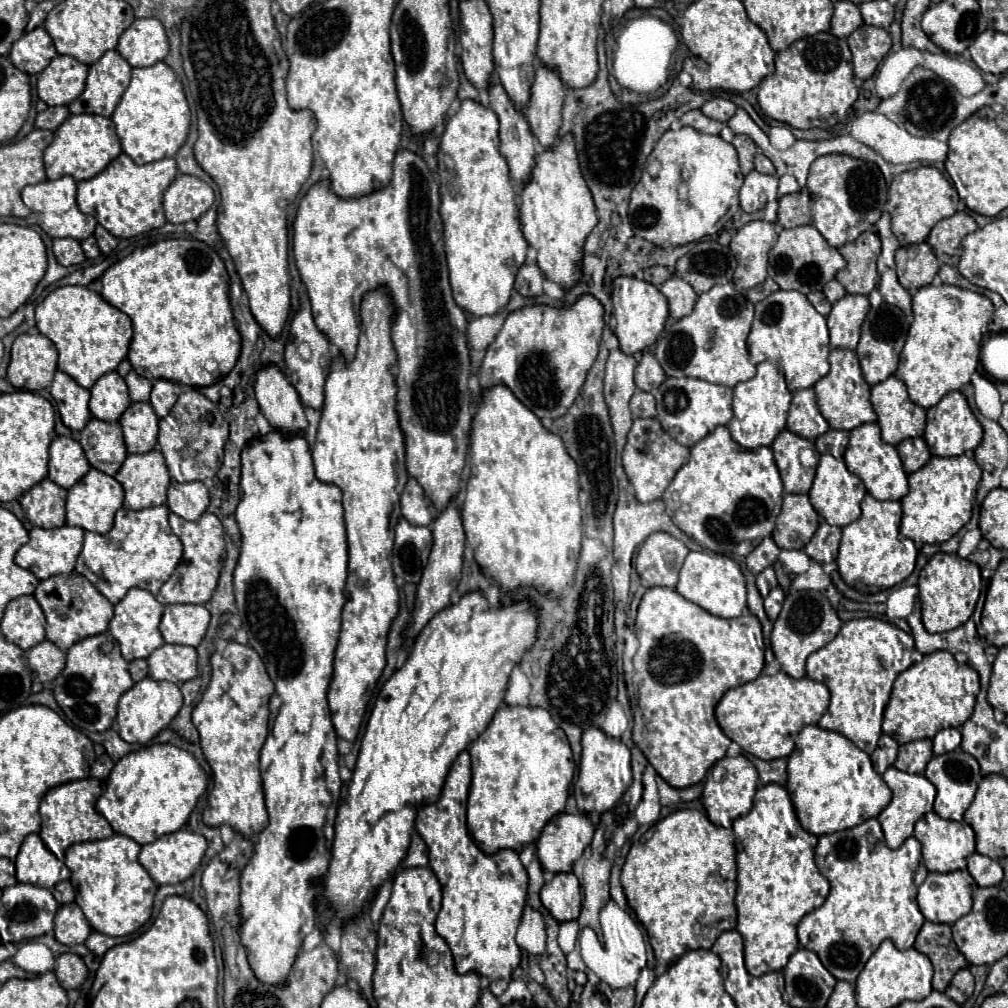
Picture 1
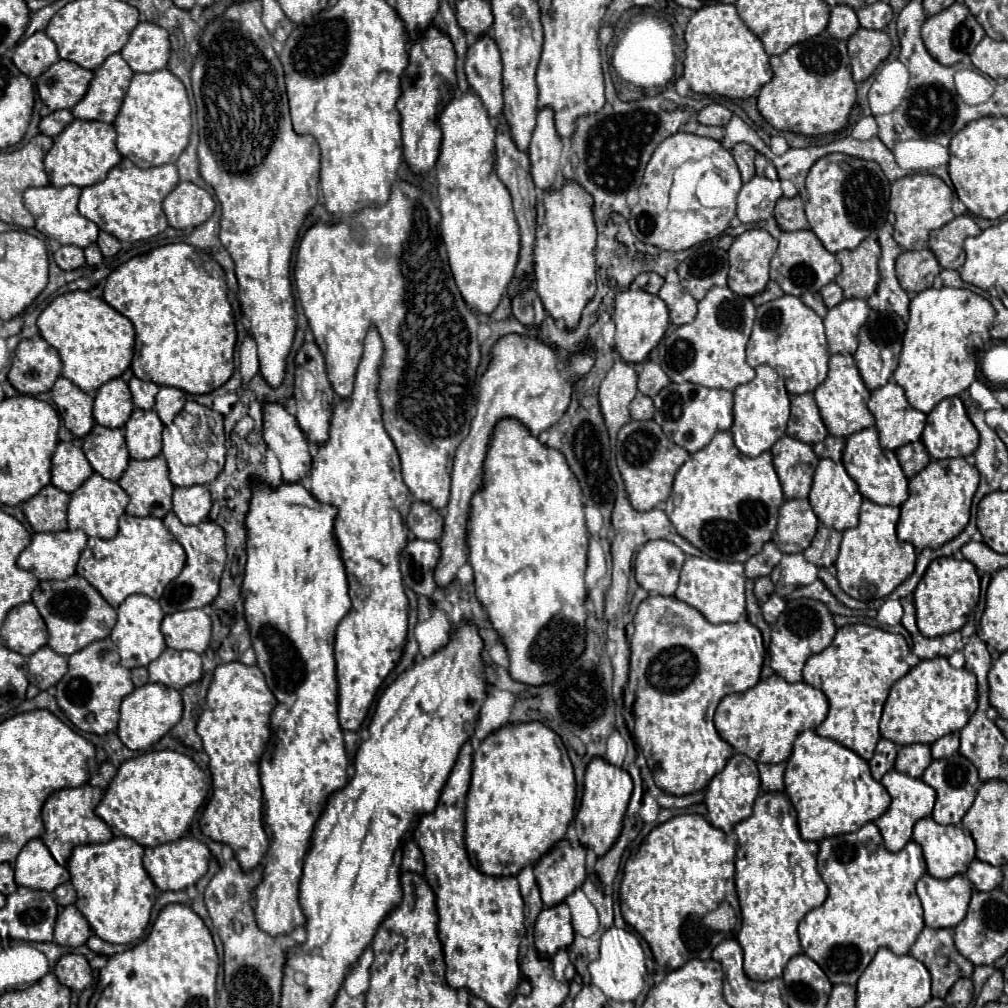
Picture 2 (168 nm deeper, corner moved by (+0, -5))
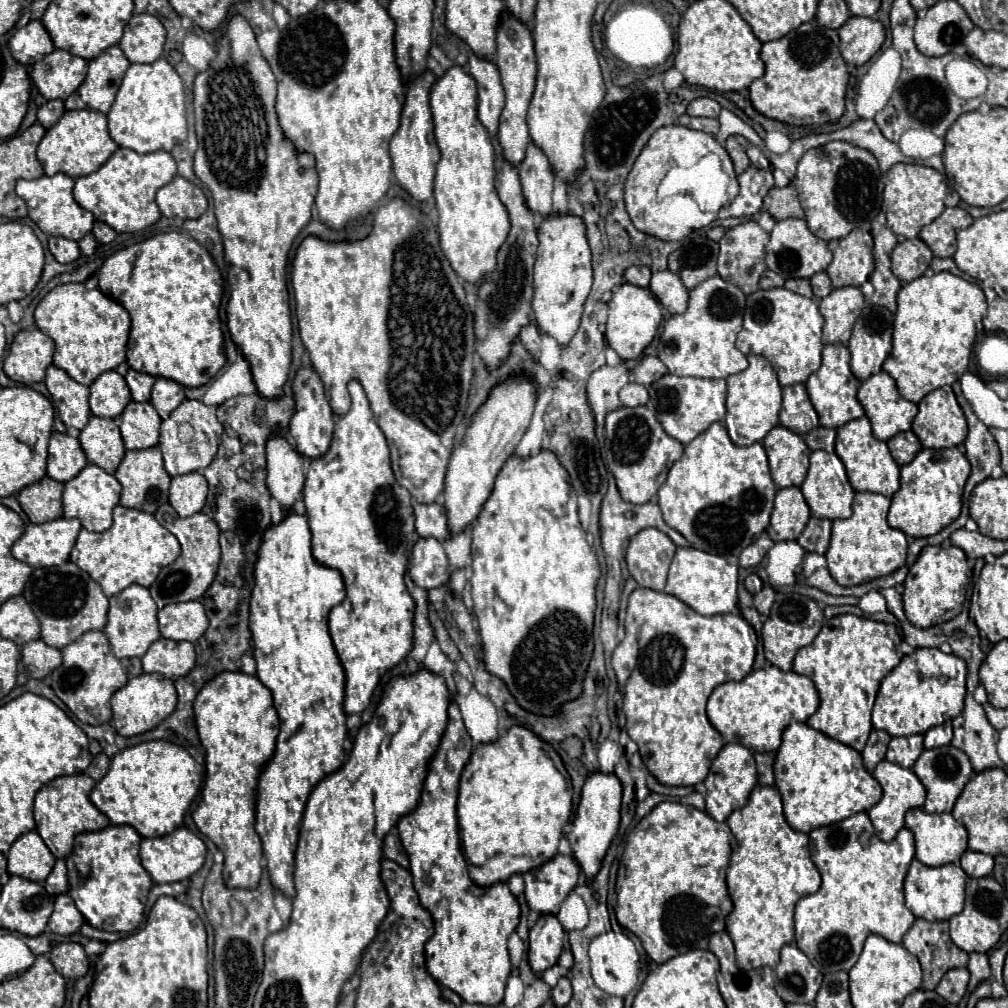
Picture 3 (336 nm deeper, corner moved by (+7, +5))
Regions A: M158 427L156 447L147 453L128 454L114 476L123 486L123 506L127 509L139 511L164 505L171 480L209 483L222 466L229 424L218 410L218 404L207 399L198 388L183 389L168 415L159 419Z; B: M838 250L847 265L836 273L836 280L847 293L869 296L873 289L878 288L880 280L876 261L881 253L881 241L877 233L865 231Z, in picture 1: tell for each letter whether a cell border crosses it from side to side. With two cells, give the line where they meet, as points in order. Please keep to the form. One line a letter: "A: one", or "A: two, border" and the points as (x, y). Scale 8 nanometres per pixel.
A: two, border (154, 448), (161, 453), (166, 469), (172, 479)
B: one

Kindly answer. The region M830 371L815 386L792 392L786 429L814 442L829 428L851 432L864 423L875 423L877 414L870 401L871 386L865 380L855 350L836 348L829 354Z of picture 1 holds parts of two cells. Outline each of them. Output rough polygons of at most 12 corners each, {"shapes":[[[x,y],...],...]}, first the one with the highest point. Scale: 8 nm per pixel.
{"shapes":[[[832,349],[814,389],[830,428],[875,423],[855,350]],[[814,389],[792,392],[786,429],[814,442],[830,428]]]}

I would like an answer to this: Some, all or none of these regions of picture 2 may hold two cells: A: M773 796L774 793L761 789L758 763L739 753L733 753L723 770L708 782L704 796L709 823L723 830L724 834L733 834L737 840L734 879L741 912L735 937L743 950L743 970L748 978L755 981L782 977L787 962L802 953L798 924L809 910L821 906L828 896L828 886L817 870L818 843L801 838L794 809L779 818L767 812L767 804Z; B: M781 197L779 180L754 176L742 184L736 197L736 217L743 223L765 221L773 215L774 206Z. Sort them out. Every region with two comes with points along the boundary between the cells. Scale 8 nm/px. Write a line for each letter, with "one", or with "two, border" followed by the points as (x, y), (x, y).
A: two, border (761, 790), (754, 800), (752, 811), (734, 826), (733, 833)
B: one

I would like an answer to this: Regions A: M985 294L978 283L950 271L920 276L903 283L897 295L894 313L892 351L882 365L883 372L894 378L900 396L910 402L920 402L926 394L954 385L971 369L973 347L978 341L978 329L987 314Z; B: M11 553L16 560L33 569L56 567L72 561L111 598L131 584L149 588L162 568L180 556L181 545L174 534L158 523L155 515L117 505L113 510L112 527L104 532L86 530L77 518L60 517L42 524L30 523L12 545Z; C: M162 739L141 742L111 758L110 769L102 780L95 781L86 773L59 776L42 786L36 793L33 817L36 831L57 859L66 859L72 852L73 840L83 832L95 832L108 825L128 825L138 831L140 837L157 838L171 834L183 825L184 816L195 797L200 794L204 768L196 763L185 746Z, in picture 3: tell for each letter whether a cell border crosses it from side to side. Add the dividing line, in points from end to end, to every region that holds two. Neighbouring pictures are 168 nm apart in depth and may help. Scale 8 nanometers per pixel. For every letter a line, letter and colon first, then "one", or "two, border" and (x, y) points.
A: one
B: two, border (83, 527), (77, 533), (75, 543), (69, 553), (69, 560)
C: two, border (97, 781), (88, 796), (111, 824)

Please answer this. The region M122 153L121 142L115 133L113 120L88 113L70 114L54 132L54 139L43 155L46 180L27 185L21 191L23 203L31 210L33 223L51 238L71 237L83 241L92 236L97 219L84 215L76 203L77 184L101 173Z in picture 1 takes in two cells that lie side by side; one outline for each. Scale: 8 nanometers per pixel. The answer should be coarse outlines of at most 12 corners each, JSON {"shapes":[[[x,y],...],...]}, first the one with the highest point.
{"shapes":[[[70,114],[44,151],[46,179],[101,173],[120,153],[111,118]],[[64,175],[21,191],[33,223],[51,238],[83,241],[97,219],[76,203]]]}

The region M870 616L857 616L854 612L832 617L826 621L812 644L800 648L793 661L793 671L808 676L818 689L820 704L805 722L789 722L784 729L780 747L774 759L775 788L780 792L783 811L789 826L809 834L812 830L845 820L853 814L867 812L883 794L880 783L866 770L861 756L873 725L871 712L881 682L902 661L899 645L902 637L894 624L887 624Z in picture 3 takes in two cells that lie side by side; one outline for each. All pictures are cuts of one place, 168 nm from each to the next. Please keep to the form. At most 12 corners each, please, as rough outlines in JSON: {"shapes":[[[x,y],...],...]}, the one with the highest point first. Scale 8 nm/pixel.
{"shapes":[[[853,611],[798,650],[818,689],[806,724],[860,753],[896,626]],[[789,722],[774,759],[789,826],[867,812],[883,794],[860,752]]]}

